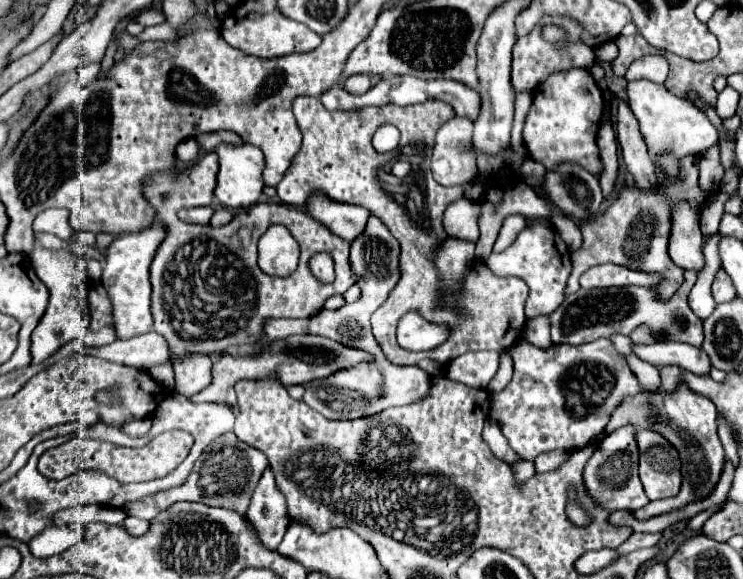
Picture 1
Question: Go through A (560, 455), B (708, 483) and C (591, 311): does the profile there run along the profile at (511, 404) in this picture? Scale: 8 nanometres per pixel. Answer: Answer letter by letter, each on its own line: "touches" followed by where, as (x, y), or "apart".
A: touches (552, 450)
B: touches (614, 409)
C: touches (581, 343)

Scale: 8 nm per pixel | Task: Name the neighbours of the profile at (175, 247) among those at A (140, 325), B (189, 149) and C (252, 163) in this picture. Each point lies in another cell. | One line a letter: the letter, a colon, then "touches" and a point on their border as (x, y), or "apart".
A: touches (149, 273)
B: touches (197, 158)
C: touches (217, 165)

